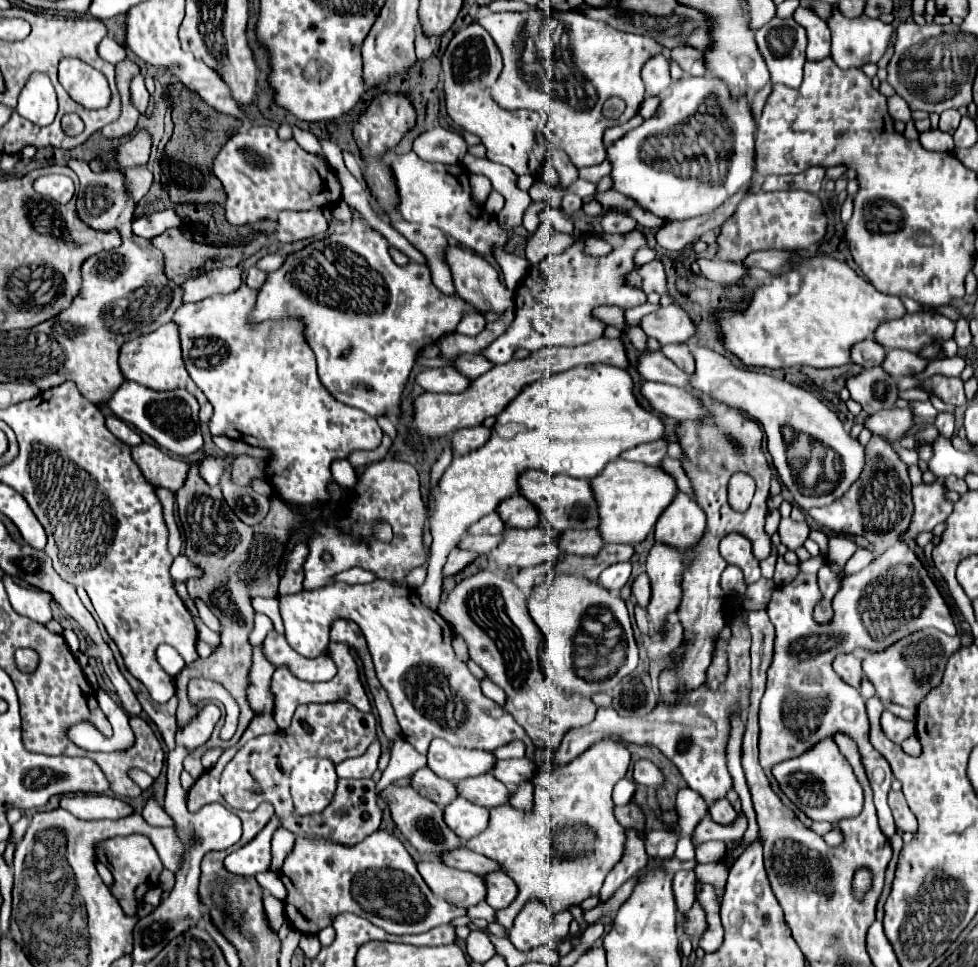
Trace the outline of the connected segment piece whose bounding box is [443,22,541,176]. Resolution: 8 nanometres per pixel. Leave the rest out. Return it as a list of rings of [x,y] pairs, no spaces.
[[[469,24],[461,28],[443,56],[445,74],[445,102],[447,114],[463,130],[481,138],[487,148],[487,158],[491,162],[509,166],[517,176],[536,175],[541,163],[534,155],[535,132],[539,128],[539,114],[531,110],[505,110],[497,106],[491,98],[491,86],[501,74],[501,54],[493,38],[483,30],[483,26]]]

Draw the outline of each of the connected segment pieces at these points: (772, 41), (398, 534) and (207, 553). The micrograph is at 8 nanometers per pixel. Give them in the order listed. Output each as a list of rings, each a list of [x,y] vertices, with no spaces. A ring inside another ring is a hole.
[[[773,18],[769,24],[765,24],[761,30],[755,32],[755,40],[759,46],[761,56],[767,62],[767,68],[771,72],[773,84],[785,84],[787,88],[799,88],[803,78],[803,64],[805,64],[805,46],[807,36],[805,28],[793,22],[791,18]]]
[[[385,458],[379,460],[377,464],[367,466],[359,474],[359,482],[353,492],[353,516],[337,518],[331,524],[321,524],[317,526],[317,536],[309,540],[309,558],[305,562],[305,590],[315,590],[325,584],[331,584],[331,576],[337,572],[343,572],[353,566],[367,568],[377,574],[377,578],[385,578],[393,584],[405,584],[405,574],[421,566],[429,552],[423,548],[421,534],[423,534],[423,524],[425,524],[425,504],[421,500],[419,492],[419,476],[417,470],[401,460]],[[375,520],[387,520],[393,526],[393,542],[379,542],[373,538],[373,522]],[[353,534],[361,534],[369,540],[369,544],[355,544]],[[323,554],[331,554],[331,560],[323,560]]]
[[[197,466],[191,468],[185,486],[175,492],[175,498],[179,504],[179,518],[181,518],[181,524],[185,530],[185,542],[187,542],[185,554],[197,566],[201,566],[205,570],[205,576],[187,582],[189,598],[193,602],[203,600],[221,622],[221,646],[215,648],[215,652],[209,658],[185,666],[181,670],[181,674],[175,678],[175,692],[179,698],[177,726],[179,728],[185,726],[197,714],[197,706],[191,706],[187,700],[187,684],[191,678],[209,678],[209,680],[223,684],[241,706],[239,726],[237,726],[235,736],[229,742],[211,744],[211,740],[209,740],[203,748],[195,748],[189,756],[185,756],[183,766],[197,780],[201,776],[201,754],[205,752],[205,748],[233,746],[255,716],[255,712],[247,700],[247,686],[249,686],[247,678],[249,678],[249,668],[251,668],[251,658],[253,658],[253,646],[249,644],[249,634],[253,630],[253,614],[255,614],[251,600],[255,596],[277,596],[277,586],[279,586],[279,578],[281,578],[279,564],[285,558],[287,540],[293,530],[301,528],[301,526],[311,526],[313,520],[299,514],[299,512],[289,510],[281,500],[271,500],[269,516],[261,524],[247,526],[227,506],[227,502],[221,496],[219,486],[207,486],[199,478]]]

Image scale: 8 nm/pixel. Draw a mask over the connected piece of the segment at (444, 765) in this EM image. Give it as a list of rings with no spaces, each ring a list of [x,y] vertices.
[[[439,738],[431,742],[427,754],[427,766],[437,776],[447,778],[451,782],[487,774],[493,770],[495,762],[497,758],[491,752],[449,746],[449,742],[441,742]]]

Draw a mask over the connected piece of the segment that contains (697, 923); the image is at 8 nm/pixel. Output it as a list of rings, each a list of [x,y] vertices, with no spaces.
[[[699,902],[693,904],[693,908],[687,912],[687,922],[679,922],[679,926],[689,936],[701,936],[705,930],[705,912]]]

